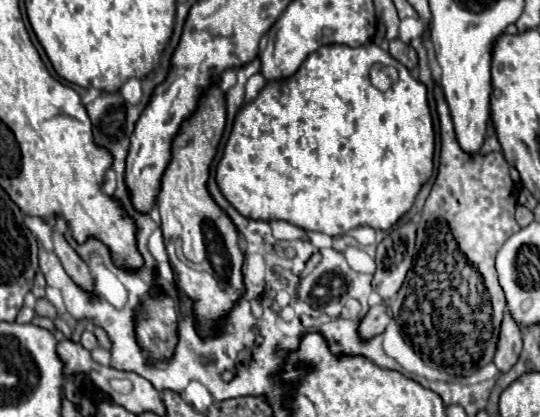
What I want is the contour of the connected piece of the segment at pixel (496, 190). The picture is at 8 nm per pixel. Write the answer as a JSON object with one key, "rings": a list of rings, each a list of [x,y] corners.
{"rings":[[[440,85],[434,87],[434,95],[442,139],[438,177],[420,213],[412,269],[390,311],[404,341],[414,351],[420,351],[428,365],[454,375],[470,375],[492,361],[500,335],[506,301],[494,269],[494,257],[504,241],[520,229],[514,219],[516,189],[502,153],[470,155],[460,149]]]}

